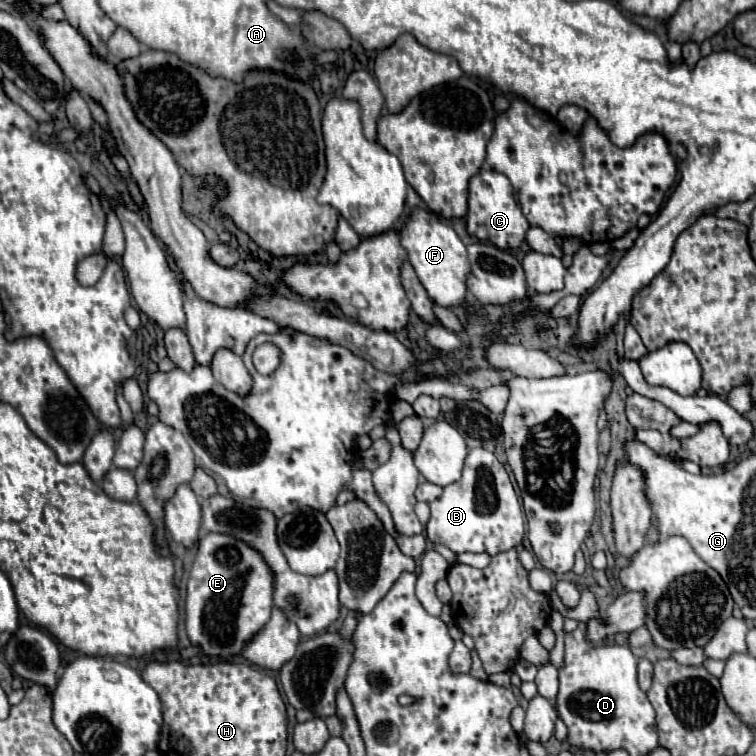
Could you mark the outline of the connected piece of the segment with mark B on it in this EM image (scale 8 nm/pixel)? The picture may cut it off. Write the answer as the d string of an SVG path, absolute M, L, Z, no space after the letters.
M474 448L468 452L462 478L444 488L442 496L430 504L430 520L426 524L428 540L444 544L452 552L474 552L496 556L520 544L524 538L524 510L512 488L506 468L498 458L484 450Z

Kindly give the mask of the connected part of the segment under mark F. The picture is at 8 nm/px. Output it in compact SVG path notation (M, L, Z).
M414 210L402 228L402 246L408 252L408 262L414 266L428 296L442 308L462 306L466 298L466 280L470 274L468 252L458 234L442 220L432 218L426 210Z

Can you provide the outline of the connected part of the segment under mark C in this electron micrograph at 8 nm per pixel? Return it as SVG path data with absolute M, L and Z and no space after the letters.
M480 170L468 186L468 212L466 212L466 230L478 240L486 240L502 250L516 250L526 242L526 232L530 222L524 218L510 180L496 170Z

